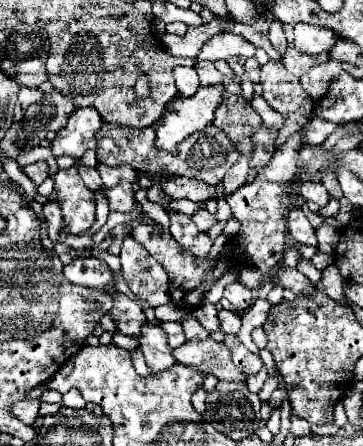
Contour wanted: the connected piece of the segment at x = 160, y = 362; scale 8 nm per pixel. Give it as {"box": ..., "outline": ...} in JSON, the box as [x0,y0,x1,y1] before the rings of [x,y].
{"box":[140,322,176,372],"outline":[[[144,322],[140,332],[140,350],[144,352],[144,358],[152,372],[160,372],[170,368],[176,360],[172,356],[172,350],[166,344],[166,332],[160,324]]]}

